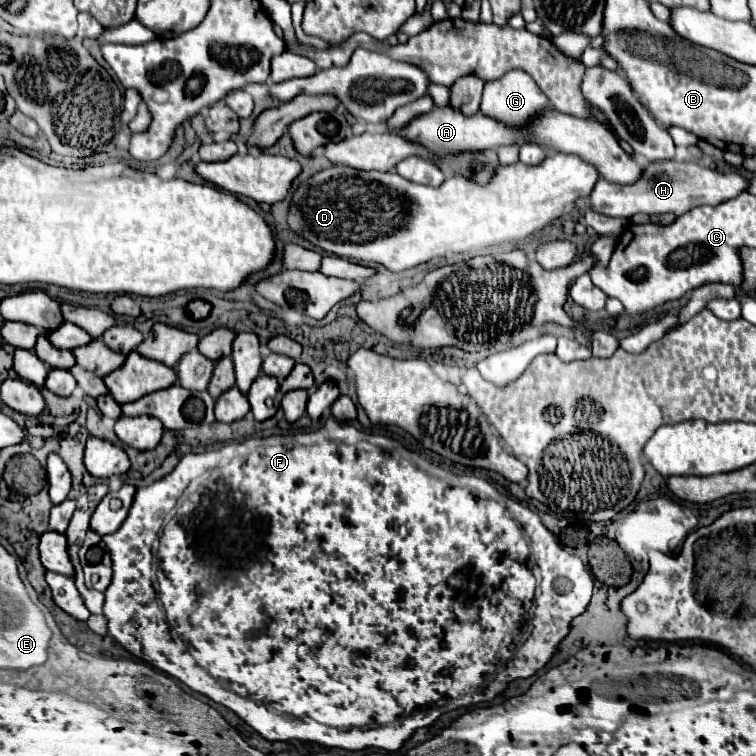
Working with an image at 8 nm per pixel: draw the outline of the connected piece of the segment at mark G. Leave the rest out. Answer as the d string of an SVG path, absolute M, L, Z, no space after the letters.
M522 69L508 71L502 79L484 85L480 111L512 127L528 123L538 111L548 107L546 95Z

